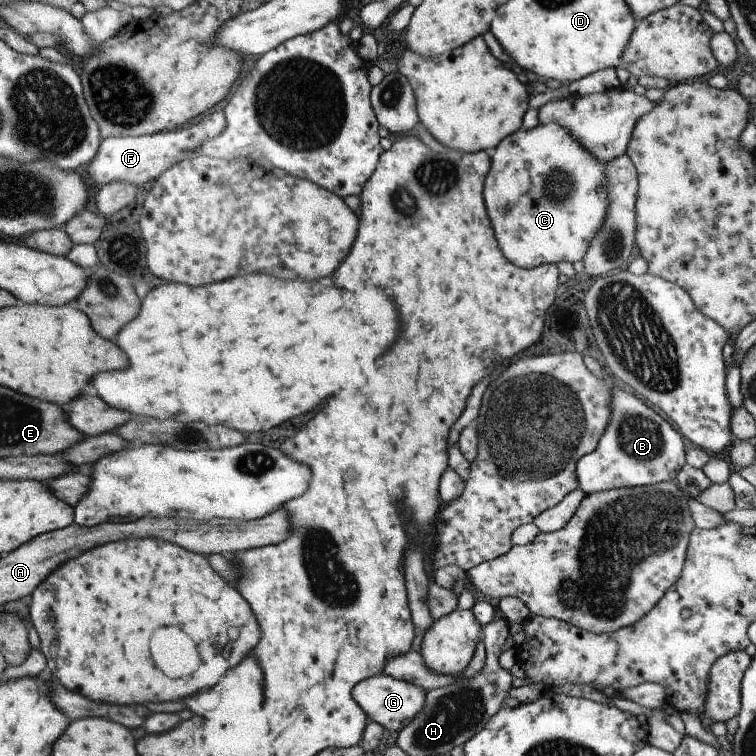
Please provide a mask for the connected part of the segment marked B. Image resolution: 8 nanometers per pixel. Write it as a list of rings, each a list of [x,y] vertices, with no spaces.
[[[614,386],[613,409],[609,425],[596,450],[584,455],[575,468],[579,489],[584,495],[674,481],[687,463],[684,438],[662,413],[652,410],[627,388]]]

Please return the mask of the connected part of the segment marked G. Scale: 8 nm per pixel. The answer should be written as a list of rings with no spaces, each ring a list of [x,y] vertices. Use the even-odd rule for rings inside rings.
[[[380,672],[362,680],[358,686],[354,686],[352,698],[367,714],[367,718],[392,732],[404,728],[416,716],[416,713],[422,708],[425,694],[426,691],[415,684],[392,678],[386,673]]]

